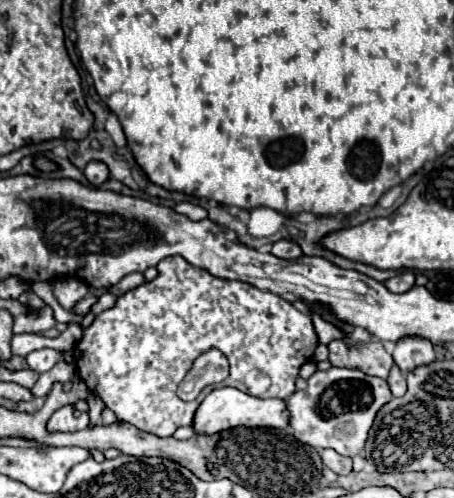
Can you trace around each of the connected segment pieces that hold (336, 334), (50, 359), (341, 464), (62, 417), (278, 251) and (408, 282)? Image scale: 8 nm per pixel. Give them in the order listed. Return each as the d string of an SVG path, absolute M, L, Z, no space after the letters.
M313 315L313 325L317 331L317 337L321 343L331 343L333 339L349 339L349 335L345 335L341 329L337 329L335 325L323 321L319 315Z
M39 349L39 351L31 351L27 357L27 365L37 371L37 373L45 373L49 371L53 365L57 365L61 361L61 353L55 349Z
M321 449L319 455L321 455L321 459L323 459L323 465L329 467L331 471L335 471L337 475L349 475L349 473L353 471L353 469L351 469L351 459L335 453L333 449Z
M61 407L51 415L47 421L47 431L49 433L73 433L79 429L87 429L89 425L89 415L81 413L81 417L73 417L73 407Z
M281 239L281 241L273 243L271 253L277 255L277 257L281 257L281 259L297 259L297 257L303 255L301 247L295 241L291 241L291 239Z
M405 271L405 273L397 275L397 277L387 279L385 285L387 285L387 289L391 289L393 293L405 293L407 289L411 289L411 287L415 285L415 275L413 275L411 271Z

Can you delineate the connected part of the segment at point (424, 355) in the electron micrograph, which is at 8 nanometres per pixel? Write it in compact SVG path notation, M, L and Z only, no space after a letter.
M405 337L395 343L393 361L403 373L409 373L411 369L415 369L415 365L429 365L435 359L437 357L435 357L433 345L427 339Z

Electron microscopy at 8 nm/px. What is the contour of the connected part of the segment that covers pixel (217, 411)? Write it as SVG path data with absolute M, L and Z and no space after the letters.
M233 387L213 389L203 403L195 411L195 421L191 423L195 429L195 435L211 435L221 433L223 429L235 429L239 425L243 427L259 427L259 429L285 429L287 427L287 411L283 399L259 399L253 395L247 395Z

